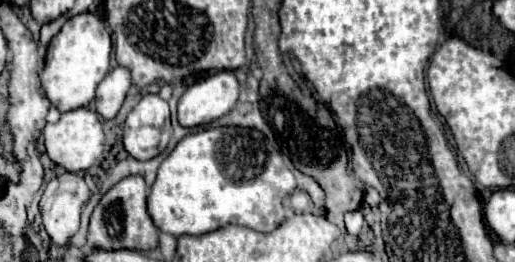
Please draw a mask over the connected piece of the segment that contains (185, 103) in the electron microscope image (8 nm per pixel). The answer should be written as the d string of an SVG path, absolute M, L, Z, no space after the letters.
M217 72L205 80L195 82L181 96L177 114L179 124L197 128L209 124L233 110L239 98L239 80L233 72Z

